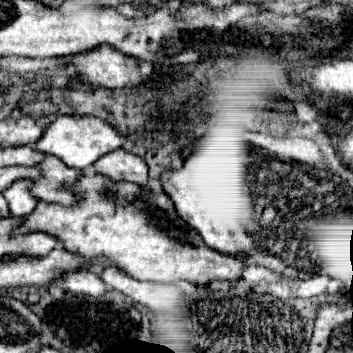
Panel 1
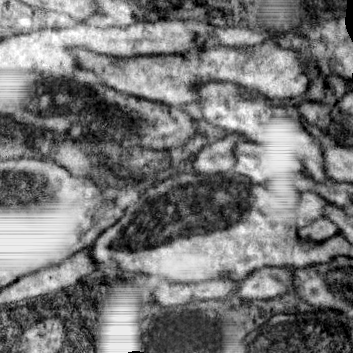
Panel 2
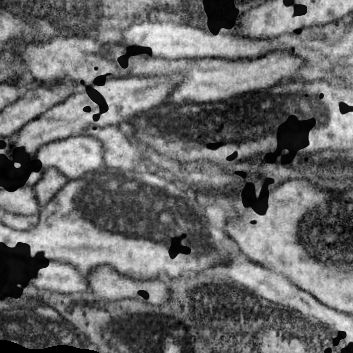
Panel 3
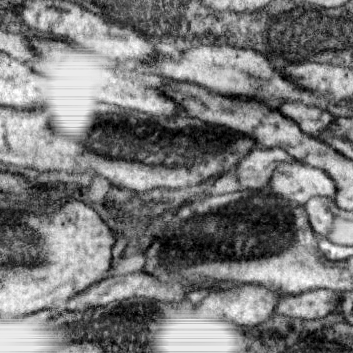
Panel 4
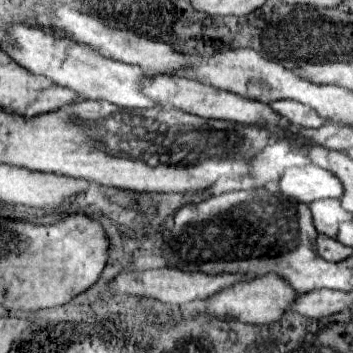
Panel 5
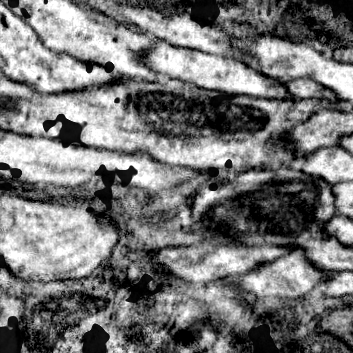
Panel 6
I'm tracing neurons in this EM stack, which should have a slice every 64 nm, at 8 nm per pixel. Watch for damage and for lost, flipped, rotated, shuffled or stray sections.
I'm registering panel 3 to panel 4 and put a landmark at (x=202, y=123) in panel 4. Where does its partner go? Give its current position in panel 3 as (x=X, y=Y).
(x=163, y=101)

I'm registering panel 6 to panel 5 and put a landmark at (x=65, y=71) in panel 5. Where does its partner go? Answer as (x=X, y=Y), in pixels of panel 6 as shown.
(x=87, y=44)

